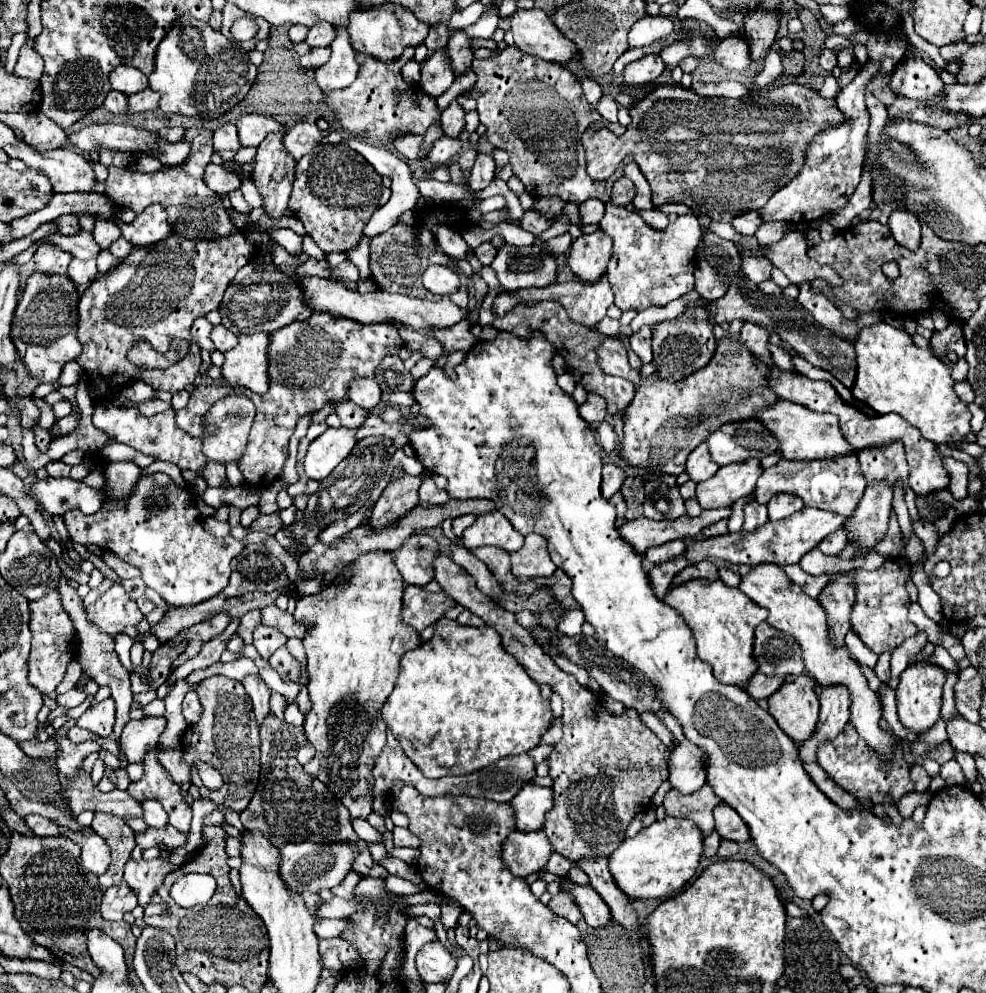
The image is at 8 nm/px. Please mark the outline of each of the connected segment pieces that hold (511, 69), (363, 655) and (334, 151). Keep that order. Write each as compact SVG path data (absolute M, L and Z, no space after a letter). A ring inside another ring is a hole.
M508 46L498 56L474 60L472 70L476 72L478 80L476 80L474 92L468 96L476 98L478 102L478 114L480 114L480 122L486 126L486 138L492 146L498 146L510 154L508 160L512 164L512 170L522 180L530 196L534 198L558 196L564 202L574 202L574 204L582 204L588 198L600 198L608 202L612 184L616 178L620 178L620 174L614 174L606 182L592 180L586 174L586 158L584 158L584 148L582 148L580 138L584 130L592 122L602 120L602 116L596 112L594 106L588 104L580 82L572 76L570 70L558 64L540 60L536 56L524 54L516 46Z
M366 552L366 554L360 554L356 560L352 560L352 572L350 572L350 576L348 576L344 582L334 582L332 586L324 588L320 594L304 596L302 600L298 600L296 612L294 612L294 618L296 618L298 622L310 626L308 634L304 636L304 648L306 648L306 656L308 656L308 674L310 674L308 692L310 692L310 698L312 698L312 710L310 710L308 716L306 716L304 732L306 732L306 736L308 736L308 740L310 740L310 742L314 744L314 748L316 748L316 756L314 756L312 762L308 762L308 764L304 766L304 770L306 770L310 776L326 776L324 782L326 782L328 790L342 798L342 802L344 802L344 806L350 810L350 816L352 816L352 818L366 818L366 816L372 812L372 786L370 786L370 782L366 782L364 774L370 774L370 770L372 770L372 760L382 752L384 742L386 742L386 724L384 724L384 720L380 720L380 706L386 702L388 694L394 690L394 682L396 682L398 672L400 672L400 658L402 658L408 650L412 650L414 646L420 646L420 644L422 644L420 632L414 630L412 626L404 624L402 618L400 618L400 612L402 612L402 592L404 592L404 580L400 578L400 572L398 572L396 566L394 566L392 552Z
M322 144L314 152L302 156L296 166L296 180L288 208L304 224L308 236L324 250L348 252L358 246L362 230L374 210L390 198L390 188L382 184L382 176L346 144Z

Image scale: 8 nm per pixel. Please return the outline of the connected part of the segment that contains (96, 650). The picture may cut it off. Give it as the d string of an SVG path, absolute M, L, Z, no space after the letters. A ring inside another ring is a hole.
M62 574L60 576L60 584L58 584L58 592L62 598L62 606L64 610L70 614L74 626L76 626L76 634L78 634L78 660L82 666L82 672L88 674L98 686L110 686L112 690L112 698L116 702L116 724L114 724L114 732L112 738L120 738L122 728L126 726L128 712L130 712L130 704L132 704L132 690L130 690L130 672L122 666L122 662L118 660L118 654L114 652L114 638L108 638L108 634L100 634L100 630L96 630L96 626L92 626L92 622L88 622L88 616L84 614L84 602L82 598L76 594L76 588L70 586L70 580Z

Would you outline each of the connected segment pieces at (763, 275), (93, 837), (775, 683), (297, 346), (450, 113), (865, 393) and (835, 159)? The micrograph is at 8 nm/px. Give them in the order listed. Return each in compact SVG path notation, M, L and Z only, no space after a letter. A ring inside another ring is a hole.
M742 256L742 264L740 264L742 274L752 280L754 284L760 284L764 280L770 280L772 274L772 264L766 258L754 258L754 256Z
M84 834L82 838L82 866L96 876L104 874L110 866L110 850L98 834Z
M756 674L756 676L750 680L750 684L748 684L746 692L748 692L754 700L762 700L762 698L772 696L772 694L782 686L782 682L784 682L784 678Z
M312 314L304 322L288 324L272 334L270 344L270 390L264 396L246 394L256 404L256 418L238 468L250 486L270 486L284 468L288 442L298 418L310 410L320 410L326 402L344 400L348 382L356 376L374 376L376 366L388 354L398 354L404 346L392 324L364 326L350 318Z
M452 100L450 106L442 112L442 130L446 136L452 136L452 138L458 138L458 134L462 132L464 128L464 108L460 106L458 100Z
M878 322L860 330L854 344L858 360L858 376L852 386L852 396L878 414L900 414L906 422L922 432L934 444L962 444L970 434L970 410L954 394L950 366L932 352L918 348L910 334Z
M898 32L898 34L872 34L866 48L870 54L870 62L836 96L836 106L842 108L844 120L838 126L830 126L830 128L822 130L820 134L816 134L816 140L812 140L808 144L808 154L804 156L806 162L800 168L800 174L796 174L796 178L792 178L792 182L788 182L788 186L780 188L768 200L768 204L762 206L762 210L758 212L764 222L784 220L784 222L800 224L800 222L820 220L820 218L844 208L848 198L852 196L854 188L858 186L862 166L864 166L864 154L866 154L864 152L864 140L866 140L864 136L866 136L868 126L870 126L870 114L868 114L866 104L864 104L866 82L872 76L876 76L878 70L892 74L896 64L906 58L910 42L906 40L906 36L902 32Z

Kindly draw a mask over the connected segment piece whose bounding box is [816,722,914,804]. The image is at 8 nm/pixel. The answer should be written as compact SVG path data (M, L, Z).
M848 722L838 738L826 740L816 750L816 760L822 766L822 770L848 794L856 798L868 798L874 804L884 802L898 802L902 794L908 794L914 790L914 784L910 780L910 764L906 764L902 754L902 744L896 742L896 750L892 750L892 762L880 762L876 758L876 750L872 750L862 738L856 734L856 728Z

